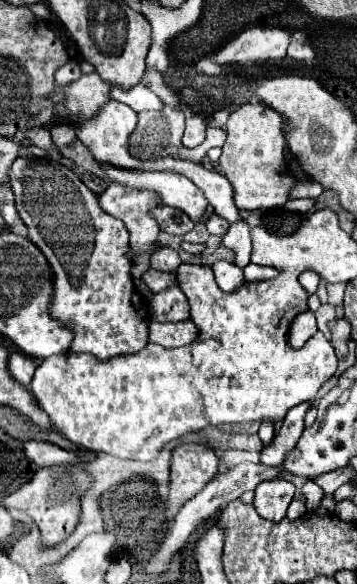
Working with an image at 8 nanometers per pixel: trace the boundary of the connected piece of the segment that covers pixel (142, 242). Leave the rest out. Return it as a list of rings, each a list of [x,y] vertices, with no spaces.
[[[110,183],[108,189],[100,195],[100,207],[102,207],[106,213],[110,213],[110,215],[114,215],[116,219],[120,219],[120,221],[126,225],[128,233],[130,233],[130,245],[134,247],[134,249],[132,249],[132,257],[134,257],[132,277],[134,277],[134,283],[136,283],[136,287],[138,287],[140,293],[146,293],[146,291],[148,291],[148,287],[146,287],[144,283],[140,283],[140,275],[142,275],[146,269],[150,269],[150,253],[152,253],[154,241],[156,241],[156,237],[158,237],[158,233],[160,233],[158,223],[154,221],[154,217],[148,215],[148,211],[154,209],[154,207],[158,207],[160,203],[162,203],[162,199],[160,199],[158,193],[154,193],[154,191],[148,191],[148,189],[130,189],[130,187],[118,185],[118,183]]]

